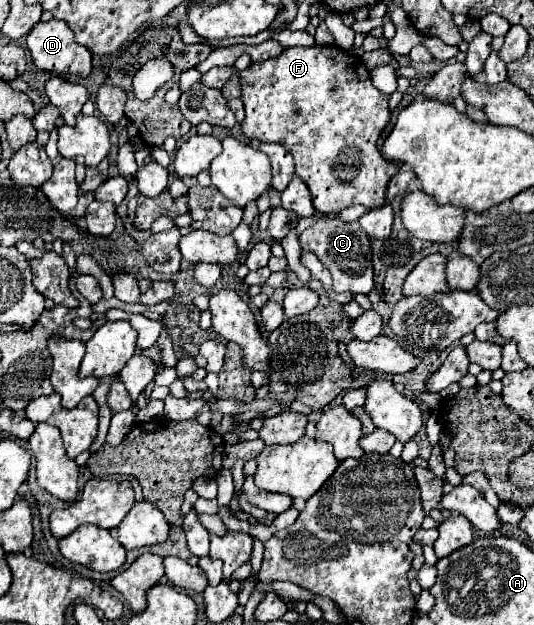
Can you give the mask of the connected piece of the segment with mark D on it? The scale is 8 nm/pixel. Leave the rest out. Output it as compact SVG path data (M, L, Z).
M53 18L49 22L37 22L31 28L31 32L27 34L27 48L29 48L33 64L37 68L53 72L55 76L59 76L63 80L87 78L91 72L91 52L75 42L75 32L61 20Z

